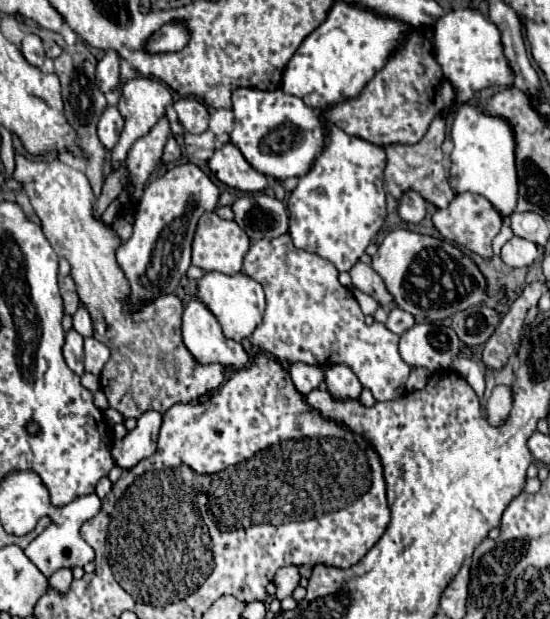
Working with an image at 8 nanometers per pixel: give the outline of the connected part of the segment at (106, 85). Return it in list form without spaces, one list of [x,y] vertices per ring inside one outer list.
[[[105,51],[103,59],[97,63],[97,85],[103,93],[115,89],[119,85],[119,55],[117,51]]]

